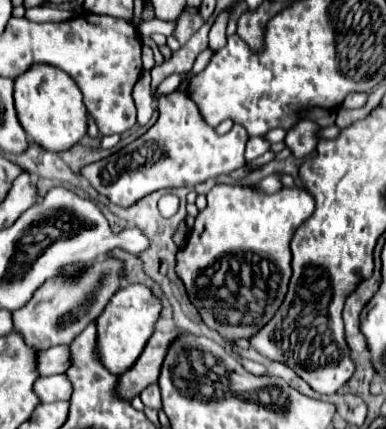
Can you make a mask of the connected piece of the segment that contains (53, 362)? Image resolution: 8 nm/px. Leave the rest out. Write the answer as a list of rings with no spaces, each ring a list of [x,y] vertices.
[[[69,345],[49,347],[49,349],[41,351],[41,355],[39,355],[39,373],[43,377],[55,375],[55,373],[65,373],[69,365],[71,365]]]

